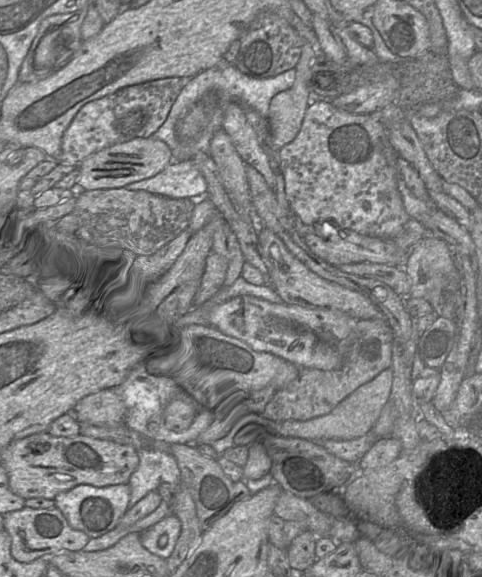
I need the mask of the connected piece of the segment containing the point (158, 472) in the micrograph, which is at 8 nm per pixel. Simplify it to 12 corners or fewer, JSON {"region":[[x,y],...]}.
{"region":[[136,450],[129,507],[160,484],[173,496],[181,471],[174,456]]}

